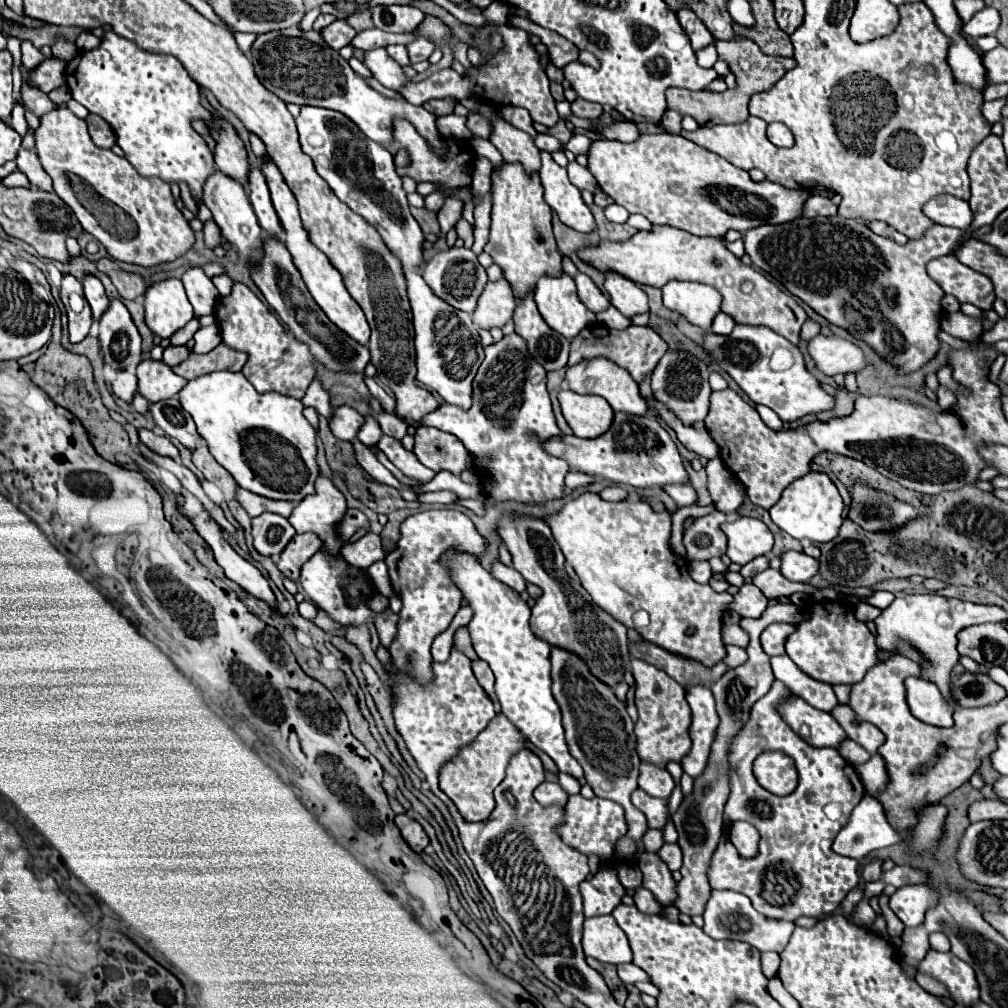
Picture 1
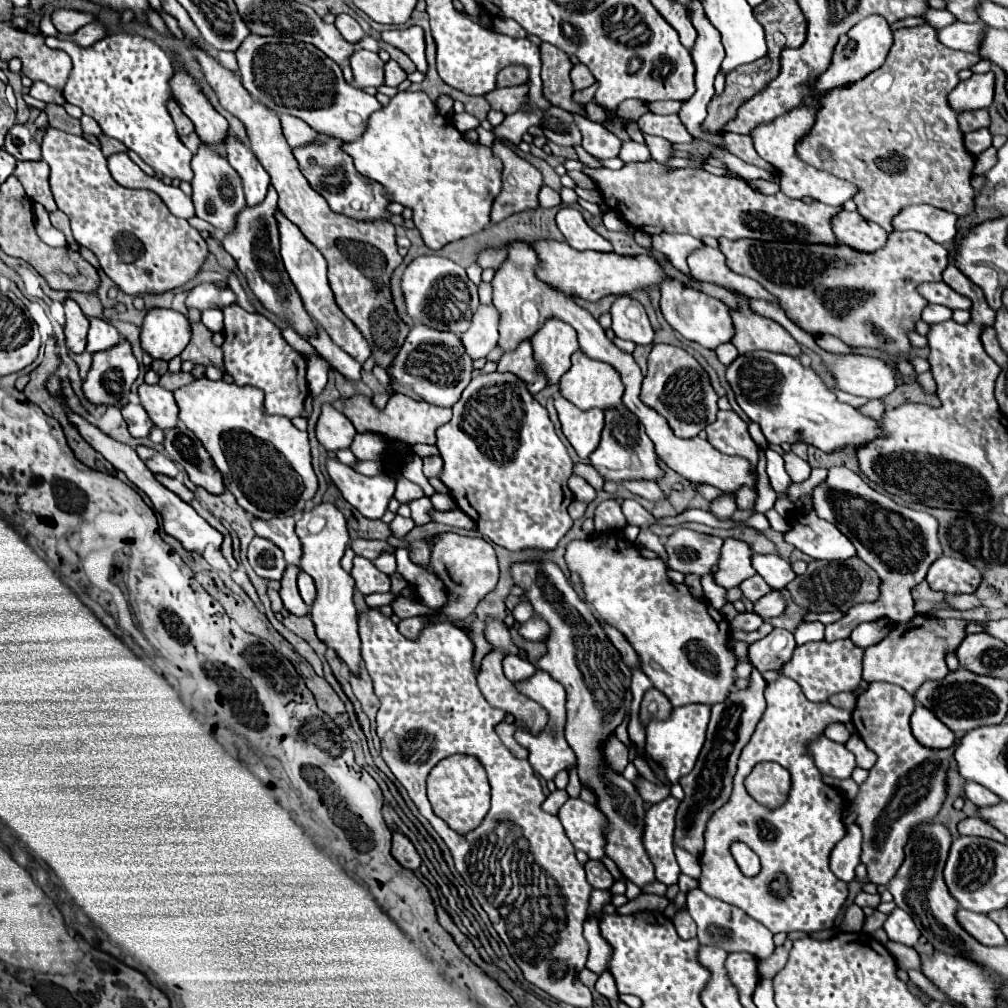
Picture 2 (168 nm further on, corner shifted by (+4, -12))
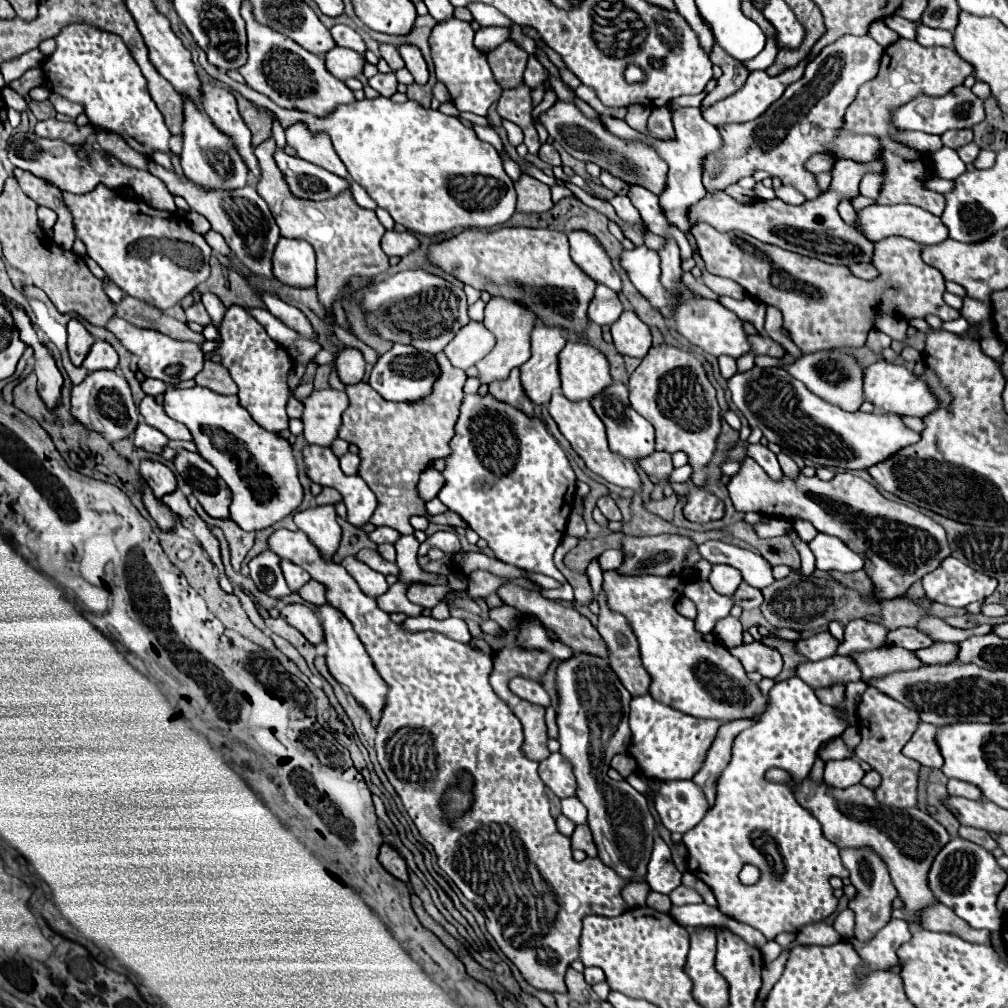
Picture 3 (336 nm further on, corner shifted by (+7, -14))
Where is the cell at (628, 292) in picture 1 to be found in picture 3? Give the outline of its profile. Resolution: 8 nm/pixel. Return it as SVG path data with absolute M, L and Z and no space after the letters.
M624 311L620 315L620 319L612 325L612 337L618 353L636 359L642 359L652 345L648 325L642 323L634 311Z

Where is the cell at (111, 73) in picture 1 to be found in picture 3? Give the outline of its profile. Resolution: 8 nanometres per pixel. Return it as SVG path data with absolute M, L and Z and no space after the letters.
M70 23L56 37L56 49L46 57L42 71L52 91L82 103L86 115L96 127L104 127L120 135L134 151L152 157L154 151L168 151L170 131L162 113L150 99L146 79L130 55L124 41L108 31L86 23Z

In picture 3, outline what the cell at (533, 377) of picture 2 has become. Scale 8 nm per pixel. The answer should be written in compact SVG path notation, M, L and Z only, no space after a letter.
M514 369L506 381L496 381L496 383L492 383L492 385L488 387L488 393L490 393L494 399L500 399L502 403L508 403L510 407L516 407L516 409L524 411L528 417L534 417L534 405L528 403L528 397L524 395L524 391L520 391L518 369Z

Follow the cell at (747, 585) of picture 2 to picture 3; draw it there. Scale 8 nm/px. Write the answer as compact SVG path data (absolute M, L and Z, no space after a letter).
M741 583L736 595L734 595L734 603L740 605L742 609L754 609L762 603L762 593L746 583Z

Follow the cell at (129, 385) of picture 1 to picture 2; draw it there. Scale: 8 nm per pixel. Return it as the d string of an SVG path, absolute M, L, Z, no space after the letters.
M127 403L127 405L123 407L123 417L125 417L125 421L127 421L127 425L129 425L129 433L131 433L133 437L147 437L147 435L149 435L153 423L151 423L149 415L145 413L145 409L143 409L141 405Z

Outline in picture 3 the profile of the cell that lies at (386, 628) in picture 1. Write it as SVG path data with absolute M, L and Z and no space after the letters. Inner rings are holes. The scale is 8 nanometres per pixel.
M278 529L278 531L272 533L272 537L268 539L268 543L270 543L270 549L272 549L278 557L288 559L288 561L300 565L302 569L306 569L306 571L310 573L312 579L316 579L318 583L322 583L322 585L326 587L326 601L328 601L332 607L336 607L338 611L342 611L342 615L352 623L352 627L354 627L354 631L358 633L360 641L364 643L368 655L372 657L372 661L374 661L378 673L380 673L382 679L390 685L388 699L386 699L386 709L384 709L384 715L382 715L380 725L378 725L378 729L376 729L376 743L374 743L374 747L376 747L378 761L380 761L380 765L382 765L382 769L384 769L388 781L392 783L392 787L396 789L398 797L402 799L404 809L406 809L408 815L412 817L412 821L414 821L416 829L420 831L420 835L434 847L434 853L436 853L436 857L438 857L440 869L456 883L456 887L462 891L462 895L464 895L468 901L472 901L472 903L484 913L488 933L494 937L494 941L498 943L498 947L502 949L502 953L518 967L518 971L522 973L522 977L524 977L532 987L536 987L536 989L542 989L542 991L548 991L548 993L564 993L564 989L566 989L566 985L564 985L564 973L566 973L566 969L570 967L570 963L572 963L574 959L578 959L578 939L580 939L580 931L582 931L582 919L584 919L586 915L594 915L594 913L596 913L596 915L604 915L604 917L618 917L618 915L622 915L622 913L628 909L628 905L626 905L626 901L624 901L624 897L622 897L622 889L624 889L628 883L632 883L632 881L646 881L646 879L644 879L644 877L624 879L624 877L620 877L614 869L606 867L598 857L596 857L596 859L586 857L586 863L576 863L576 861L572 859L570 837L566 837L566 835L562 835L562 833L558 831L556 821L554 821L552 815L550 815L550 803L548 803L548 797L546 797L546 789L544 789L542 779L538 777L538 763L536 763L536 761L530 761L530 759L522 753L522 743L524 743L522 725L520 725L518 717L510 711L510 707L508 707L508 705L492 691L492 687L490 687L490 681L488 681L488 679L490 679L490 673L492 673L492 655L480 653L480 651L476 651L472 645L452 641L452 639L448 639L446 635L442 635L442 633L438 633L438 631L418 631L418 633L406 631L404 627L400 627L398 623L394 623L386 611L382 611L382 609L378 607L378 603L376 603L374 597L368 597L368 595L364 595L364 593L360 591L360 587L358 587L358 583L354 581L354 577L352 577L342 565L338 565L338 563L334 563L334 561L326 561L326 559L320 555L320 551L316 551L316 545L314 545L314 543L308 539L308 535L304 535L302 531L294 531L294 533L292 533L292 531L288 531L288 529ZM464 773L468 773L468 775L472 777L472 781L474 781L474 783L472 783L472 807L470 807L468 813L464 813L464 815L450 817L450 815L446 815L444 809L442 809L442 797L444 797L444 791L452 789L452 787L460 781L460 777L462 777ZM568 893L576 895L576 897L580 899L580 903L582 903L576 913L568 913L568 911L564 909L564 897L566 897Z

